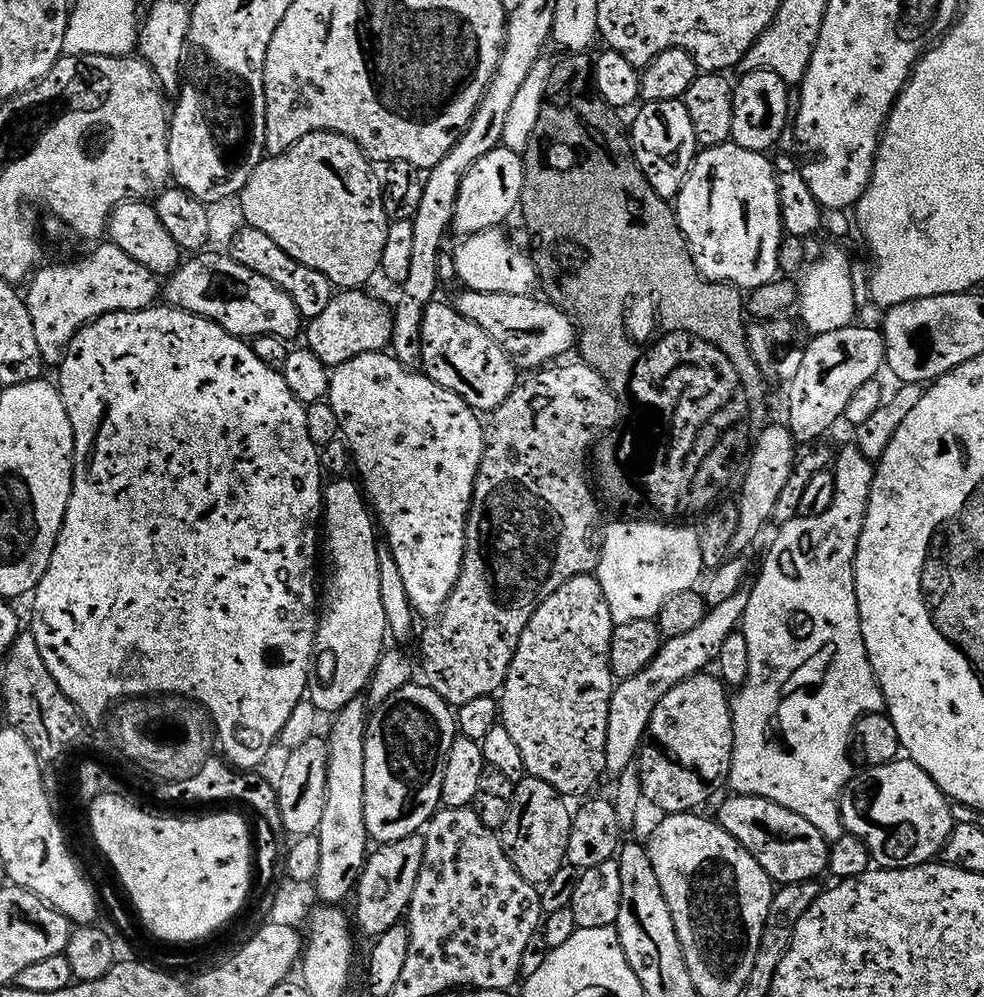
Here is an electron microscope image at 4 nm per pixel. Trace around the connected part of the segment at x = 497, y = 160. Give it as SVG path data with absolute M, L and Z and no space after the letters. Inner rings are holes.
M503 146L494 147L479 157L466 172L457 194L452 218L453 231L464 235L478 235L497 229L520 207L524 188L525 168L523 157Z

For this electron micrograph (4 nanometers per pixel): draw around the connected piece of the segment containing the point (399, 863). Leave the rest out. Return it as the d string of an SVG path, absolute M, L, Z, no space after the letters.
M416 833L401 842L379 845L369 853L366 865L354 888L356 898L355 923L372 938L381 937L407 915L412 901L414 886L421 873L422 858L425 857L426 842L423 833Z

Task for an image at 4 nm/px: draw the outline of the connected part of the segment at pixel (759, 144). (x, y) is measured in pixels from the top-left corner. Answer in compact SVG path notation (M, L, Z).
M748 70L733 87L733 132L731 143L751 152L767 153L790 128L790 108L788 112L789 85L778 74L763 70Z

